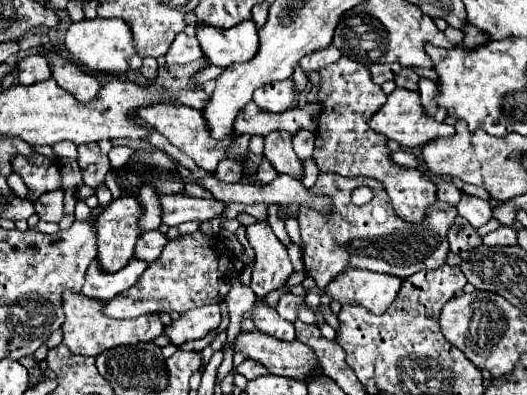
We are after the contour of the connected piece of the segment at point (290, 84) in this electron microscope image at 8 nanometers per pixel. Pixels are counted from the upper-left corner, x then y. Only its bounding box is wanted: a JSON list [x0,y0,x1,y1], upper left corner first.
[254,79,296,113]

